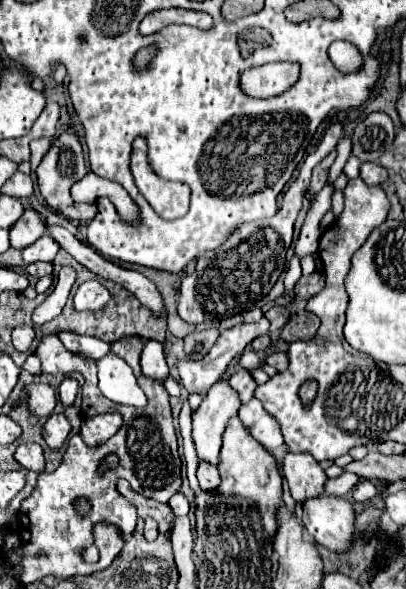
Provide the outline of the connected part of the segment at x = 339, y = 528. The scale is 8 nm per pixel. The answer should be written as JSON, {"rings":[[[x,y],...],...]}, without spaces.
{"rings":[[[316,496],[316,500],[306,500],[302,510],[302,524],[318,544],[336,552],[350,548],[354,508],[348,500],[336,496]]]}

